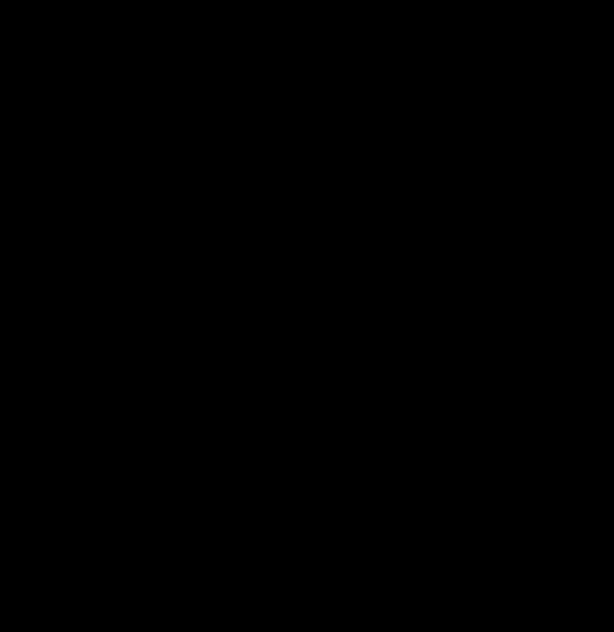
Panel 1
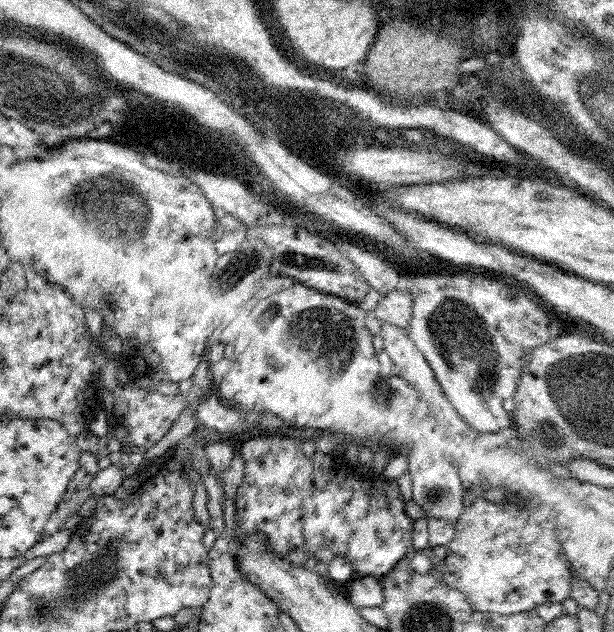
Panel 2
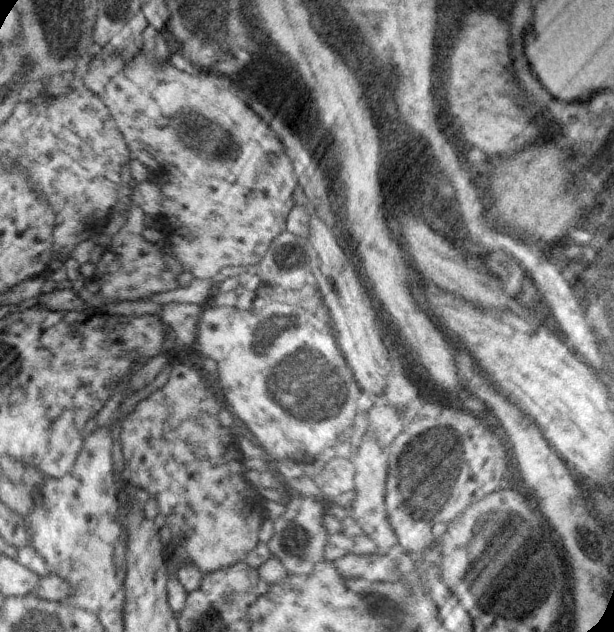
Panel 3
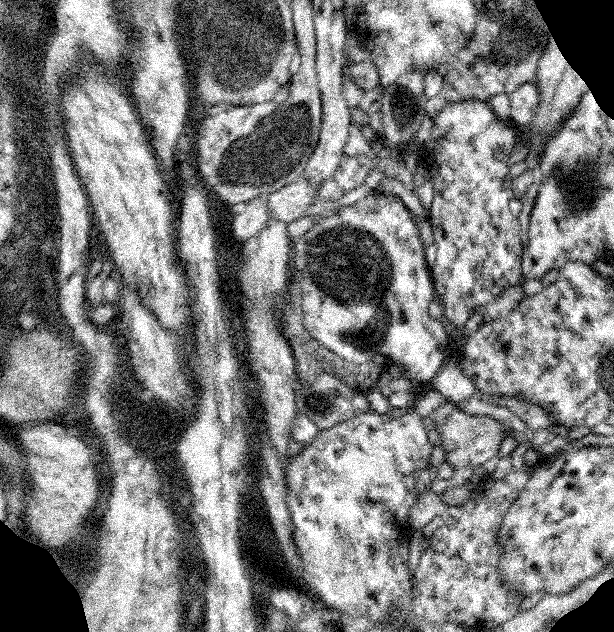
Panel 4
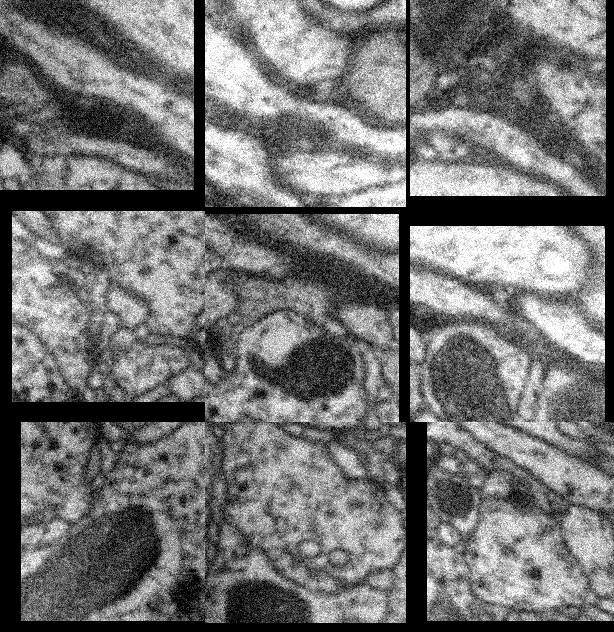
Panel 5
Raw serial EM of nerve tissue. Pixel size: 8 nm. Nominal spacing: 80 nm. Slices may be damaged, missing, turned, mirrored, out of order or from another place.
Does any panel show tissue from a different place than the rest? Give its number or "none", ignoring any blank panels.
none

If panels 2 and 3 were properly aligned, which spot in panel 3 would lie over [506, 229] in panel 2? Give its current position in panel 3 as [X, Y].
[530, 383]

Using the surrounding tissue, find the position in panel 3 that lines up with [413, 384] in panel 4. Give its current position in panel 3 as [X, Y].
[217, 300]

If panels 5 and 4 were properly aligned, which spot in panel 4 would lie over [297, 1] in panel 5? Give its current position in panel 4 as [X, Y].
[38, 499]

